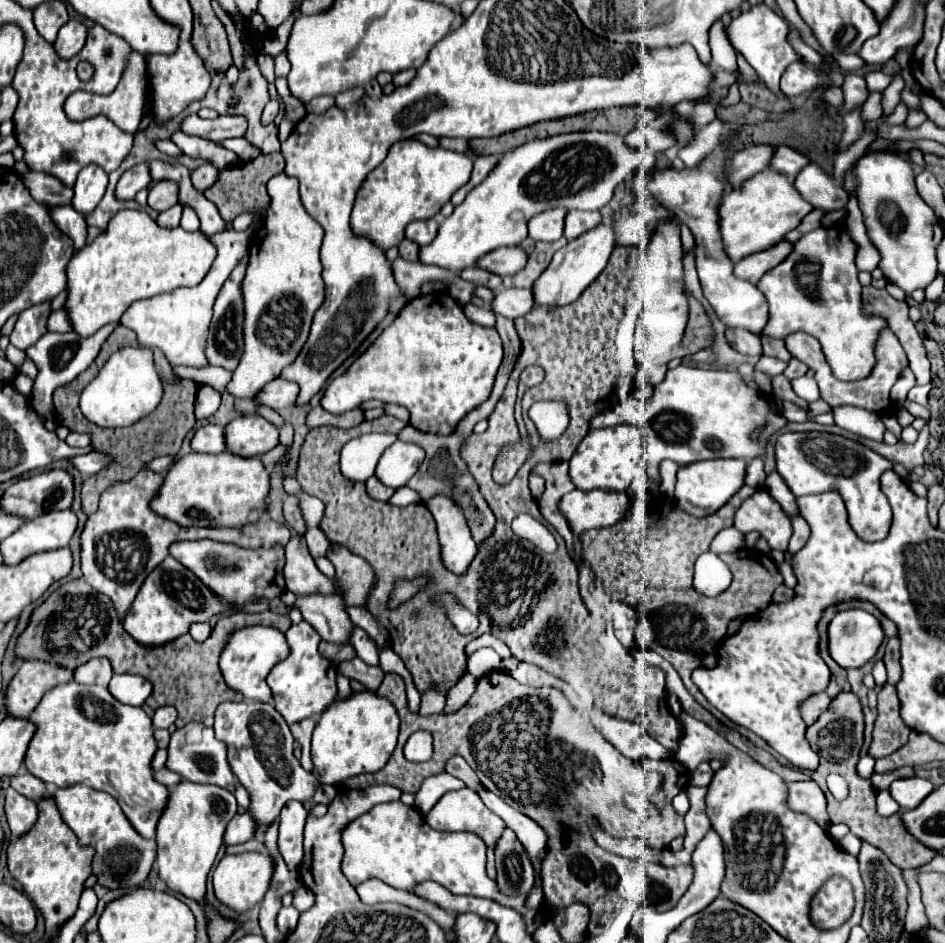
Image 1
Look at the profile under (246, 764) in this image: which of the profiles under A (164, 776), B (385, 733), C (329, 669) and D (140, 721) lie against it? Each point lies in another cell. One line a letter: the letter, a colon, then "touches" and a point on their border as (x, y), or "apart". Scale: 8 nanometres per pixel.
A: apart
B: touches (316, 777)
C: touches (280, 714)
D: apart

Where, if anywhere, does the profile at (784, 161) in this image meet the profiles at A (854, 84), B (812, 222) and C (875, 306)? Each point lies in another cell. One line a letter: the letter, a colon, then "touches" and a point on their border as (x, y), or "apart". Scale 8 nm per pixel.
A: apart
B: apart
C: apart

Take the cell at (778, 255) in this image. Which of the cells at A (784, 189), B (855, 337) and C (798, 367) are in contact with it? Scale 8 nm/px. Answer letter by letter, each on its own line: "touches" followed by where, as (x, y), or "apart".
A: touches (759, 251)
B: touches (776, 265)
C: apart

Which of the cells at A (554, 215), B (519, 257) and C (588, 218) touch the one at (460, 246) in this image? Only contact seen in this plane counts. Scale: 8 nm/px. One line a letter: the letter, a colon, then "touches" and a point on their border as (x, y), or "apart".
A: touches (538, 213)
B: touches (495, 249)
C: touches (583, 209)

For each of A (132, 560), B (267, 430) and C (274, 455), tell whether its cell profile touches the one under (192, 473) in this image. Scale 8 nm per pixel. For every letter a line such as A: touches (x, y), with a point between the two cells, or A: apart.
A: touches (192, 525)
B: touches (241, 456)
C: touches (264, 465)

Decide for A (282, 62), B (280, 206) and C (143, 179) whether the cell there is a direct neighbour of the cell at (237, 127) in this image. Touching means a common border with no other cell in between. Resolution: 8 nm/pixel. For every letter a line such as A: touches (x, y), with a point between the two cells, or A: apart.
A: apart
B: apart
C: apart

